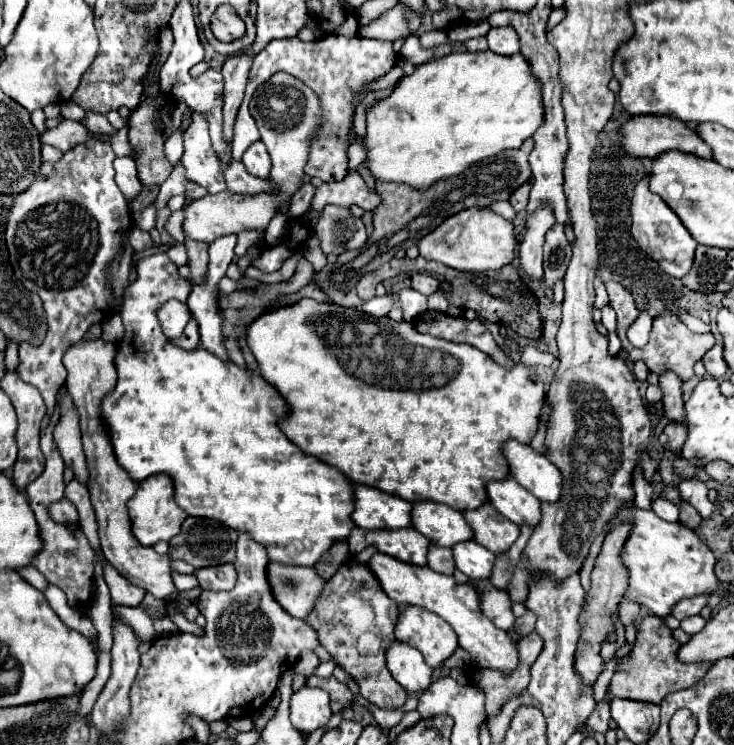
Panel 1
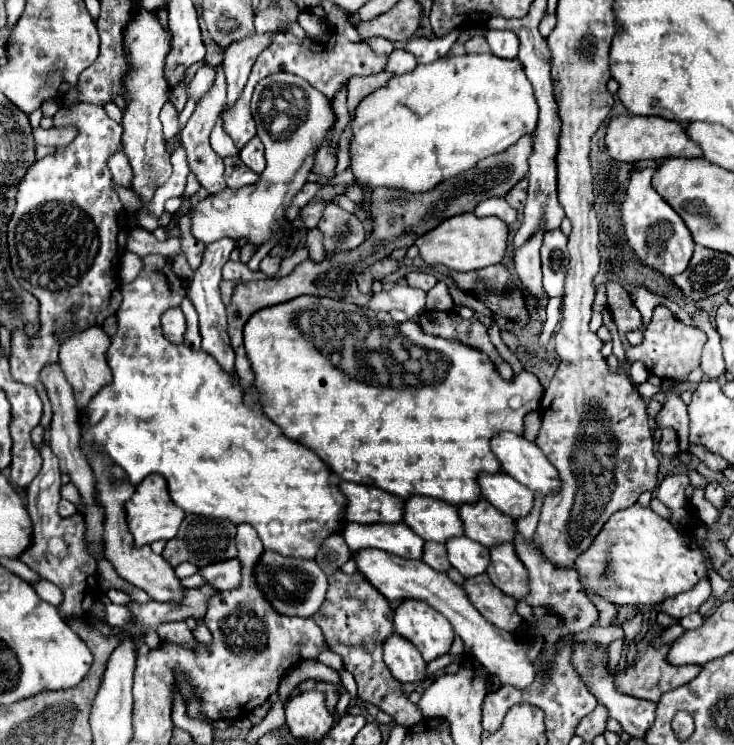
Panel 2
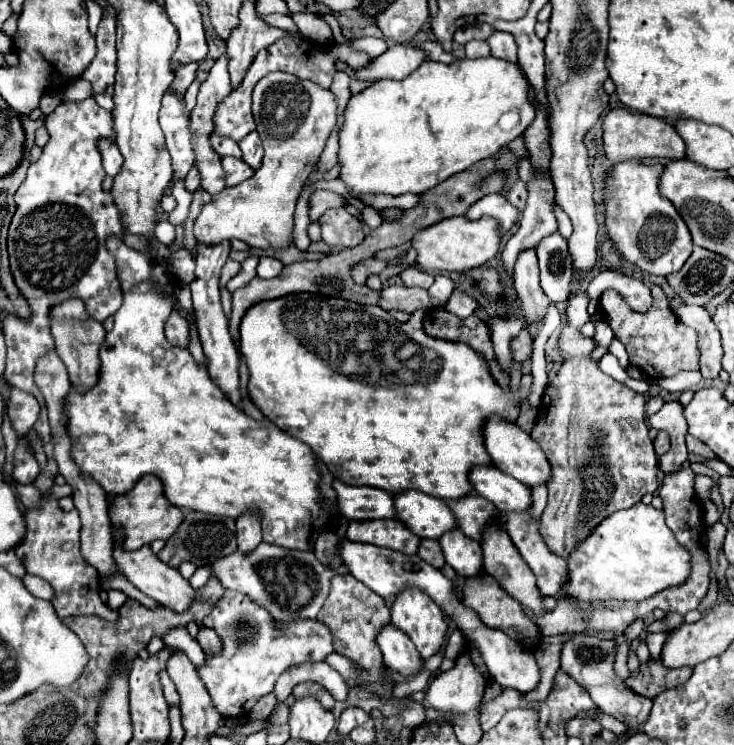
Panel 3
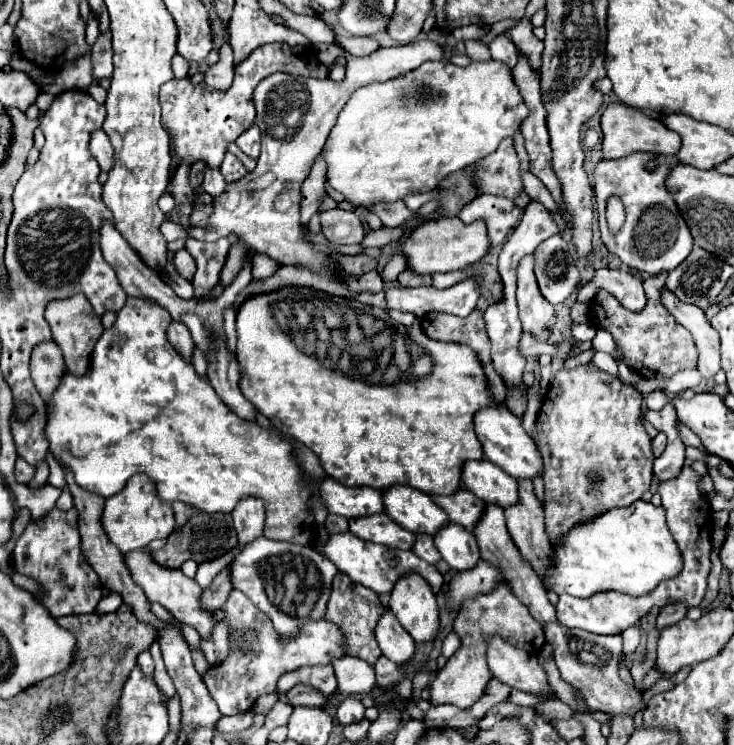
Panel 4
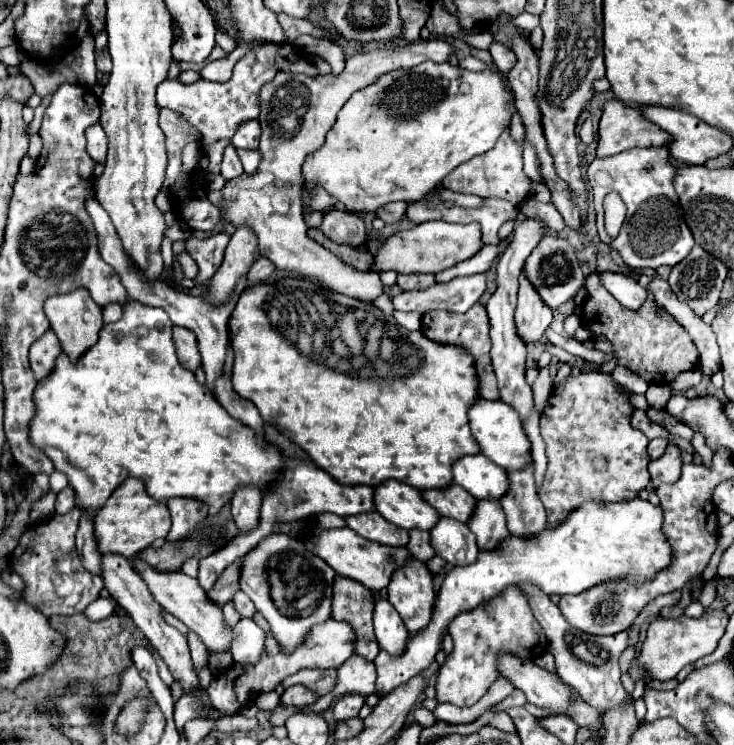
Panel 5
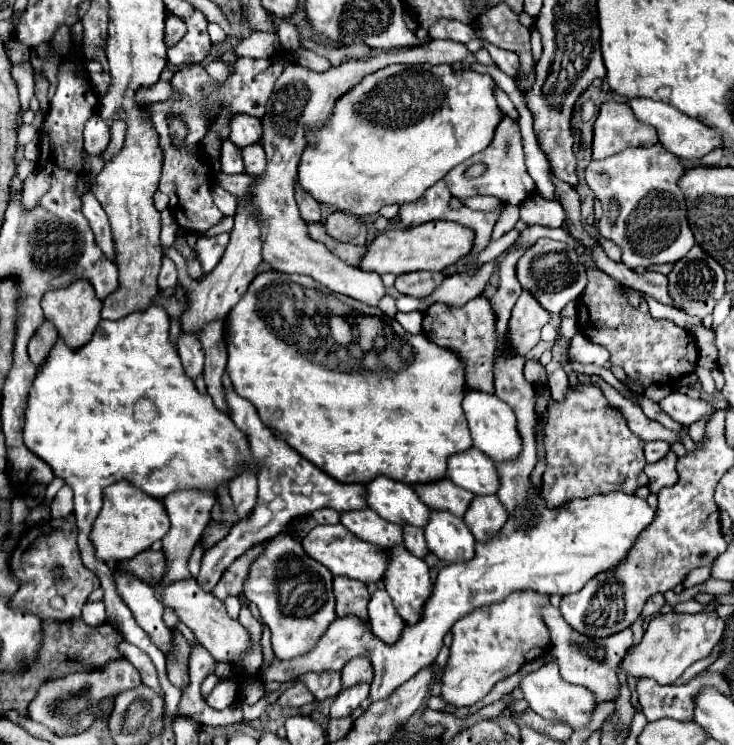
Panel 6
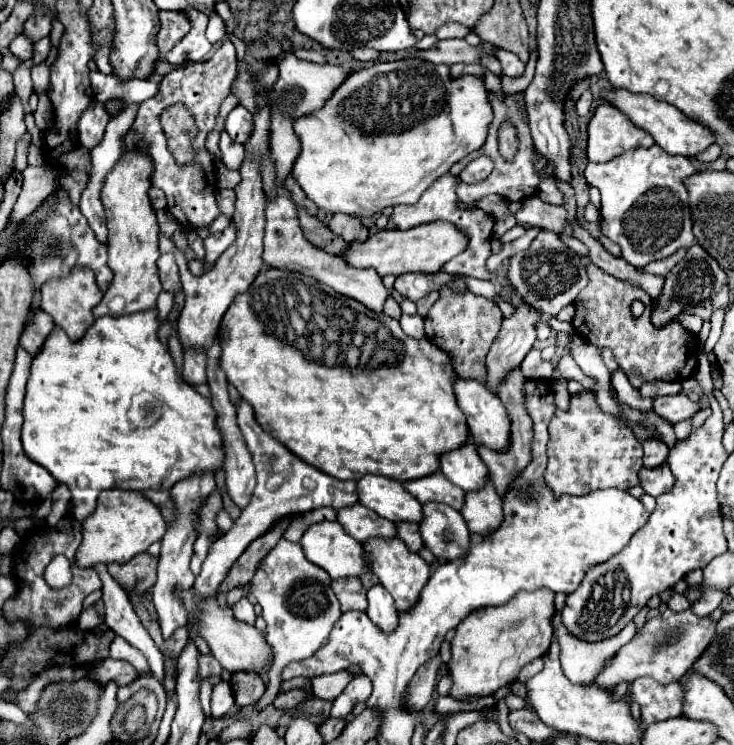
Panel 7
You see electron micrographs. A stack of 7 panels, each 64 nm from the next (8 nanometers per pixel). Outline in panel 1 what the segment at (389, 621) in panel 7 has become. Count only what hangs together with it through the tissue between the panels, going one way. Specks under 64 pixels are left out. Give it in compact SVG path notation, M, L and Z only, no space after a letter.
M392 642L386 650L386 664L394 680L408 692L420 692L432 684L432 668L428 668L420 652L408 644Z

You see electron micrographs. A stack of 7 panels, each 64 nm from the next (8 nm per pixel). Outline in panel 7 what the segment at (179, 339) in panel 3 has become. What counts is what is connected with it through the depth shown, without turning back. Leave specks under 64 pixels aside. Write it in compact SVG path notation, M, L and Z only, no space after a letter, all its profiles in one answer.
M184 350L184 368L182 368L182 376L190 386L198 386L198 384L206 384L206 354L200 352L192 352L192 350Z

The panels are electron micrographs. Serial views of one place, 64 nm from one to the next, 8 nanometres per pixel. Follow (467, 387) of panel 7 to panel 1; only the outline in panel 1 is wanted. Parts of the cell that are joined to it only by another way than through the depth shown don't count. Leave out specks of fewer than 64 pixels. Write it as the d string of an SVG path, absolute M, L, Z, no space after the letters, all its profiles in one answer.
M508 440L502 446L504 458L508 460L510 476L532 492L542 502L552 502L560 498L562 474L560 470L530 444Z

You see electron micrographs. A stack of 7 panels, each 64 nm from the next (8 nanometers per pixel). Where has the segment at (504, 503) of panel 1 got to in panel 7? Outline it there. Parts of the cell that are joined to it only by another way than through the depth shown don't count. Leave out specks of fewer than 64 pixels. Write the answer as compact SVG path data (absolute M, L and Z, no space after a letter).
M470 442L456 450L444 452L440 456L440 472L466 492L482 488L488 478L488 468L482 464L476 446Z

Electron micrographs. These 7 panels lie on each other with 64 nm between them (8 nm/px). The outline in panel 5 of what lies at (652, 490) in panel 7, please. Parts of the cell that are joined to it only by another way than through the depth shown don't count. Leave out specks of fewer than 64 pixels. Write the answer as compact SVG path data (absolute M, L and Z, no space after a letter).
M668 444L664 456L648 464L652 486L658 488L660 484L674 484L680 478L680 468L682 468L680 450L674 444Z

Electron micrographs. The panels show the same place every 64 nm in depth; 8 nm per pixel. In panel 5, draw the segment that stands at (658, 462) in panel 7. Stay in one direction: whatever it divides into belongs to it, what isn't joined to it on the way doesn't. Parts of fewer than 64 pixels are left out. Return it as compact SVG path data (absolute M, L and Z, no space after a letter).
M664 438L652 440L652 442L648 444L648 456L650 456L650 460L660 458L660 456L666 452L666 446L668 446L668 440L664 440Z

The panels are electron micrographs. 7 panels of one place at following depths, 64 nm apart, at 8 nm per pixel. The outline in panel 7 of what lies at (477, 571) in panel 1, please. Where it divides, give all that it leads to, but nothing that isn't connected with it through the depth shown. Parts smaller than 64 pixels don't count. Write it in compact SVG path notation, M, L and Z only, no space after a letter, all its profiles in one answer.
M436 502L422 504L420 534L424 546L440 560L464 556L470 542L470 532L460 512Z

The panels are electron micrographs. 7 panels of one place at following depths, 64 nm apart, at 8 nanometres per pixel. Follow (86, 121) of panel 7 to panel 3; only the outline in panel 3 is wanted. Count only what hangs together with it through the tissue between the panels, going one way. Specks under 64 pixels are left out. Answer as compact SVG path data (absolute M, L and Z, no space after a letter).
M108 144L108 146L102 150L102 166L104 166L106 174L108 174L108 176L116 176L116 172L120 170L120 164L122 164L122 160L120 160L118 148L116 148L114 144Z

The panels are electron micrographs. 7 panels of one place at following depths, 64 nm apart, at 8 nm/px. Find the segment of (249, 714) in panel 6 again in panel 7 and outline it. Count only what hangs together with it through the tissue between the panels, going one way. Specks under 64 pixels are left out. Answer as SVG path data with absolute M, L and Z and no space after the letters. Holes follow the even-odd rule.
M284 538L268 552L268 556L260 562L250 588L262 606L262 618L266 620L266 640L272 644L272 650L276 652L274 664L268 672L268 685L262 698L257 702L257 710L262 710L272 704L278 695L280 688L280 672L290 664L290 662L300 662L310 658L318 648L322 648L328 642L328 636L342 616L338 598L334 596L330 588L330 576L318 568L316 564L308 562L302 546L294 542L286 542ZM314 600L316 606L320 608L320 616L312 618L308 614L308 602Z

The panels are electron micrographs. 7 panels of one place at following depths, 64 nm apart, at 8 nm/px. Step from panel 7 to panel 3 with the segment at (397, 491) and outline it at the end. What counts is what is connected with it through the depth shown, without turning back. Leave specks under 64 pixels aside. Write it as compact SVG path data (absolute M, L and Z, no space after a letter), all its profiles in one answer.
M406 490L394 494L396 518L420 538L438 540L444 532L456 528L452 512L444 508L444 500L428 496L424 492Z

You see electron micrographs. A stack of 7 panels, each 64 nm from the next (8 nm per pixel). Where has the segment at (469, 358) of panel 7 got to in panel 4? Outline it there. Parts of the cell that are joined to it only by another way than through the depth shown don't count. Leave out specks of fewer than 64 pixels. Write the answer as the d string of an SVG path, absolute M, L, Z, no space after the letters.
M478 308L466 318L444 314L444 312L428 312L422 318L422 330L432 340L456 342L456 344L470 346L478 354L478 358L484 366L484 374L488 378L488 392L492 396L492 402L496 402L496 404L504 402L506 388L504 388L504 382L500 382L500 378L496 376L496 370L492 368L486 322L484 322L484 316Z

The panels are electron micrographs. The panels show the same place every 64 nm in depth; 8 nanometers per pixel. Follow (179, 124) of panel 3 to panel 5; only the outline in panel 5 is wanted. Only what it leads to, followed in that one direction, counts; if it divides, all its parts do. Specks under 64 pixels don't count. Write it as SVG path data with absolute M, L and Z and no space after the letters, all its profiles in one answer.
M268 44L264 48L248 52L244 58L240 58L234 66L234 74L228 82L210 82L200 80L196 84L184 86L180 80L164 80L156 88L156 102L158 106L170 108L180 112L190 120L192 126L196 126L202 132L202 150L210 160L210 172L220 174L220 160L224 148L230 144L230 138L236 130L236 124L244 120L252 120L260 116L260 90L264 84L268 84L280 70L294 70L304 72L308 76L316 76L316 68L308 62L308 54L302 48L290 46L290 44Z

